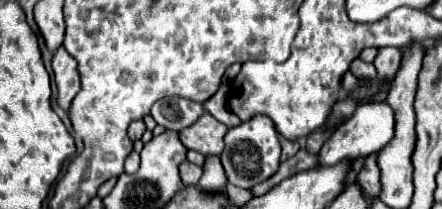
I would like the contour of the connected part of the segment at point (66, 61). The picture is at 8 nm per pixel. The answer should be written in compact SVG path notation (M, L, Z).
M58 48L58 52L54 52L52 70L54 70L56 86L58 86L58 106L64 108L66 112L70 110L70 104L80 90L76 66L78 66L76 60L64 48Z

